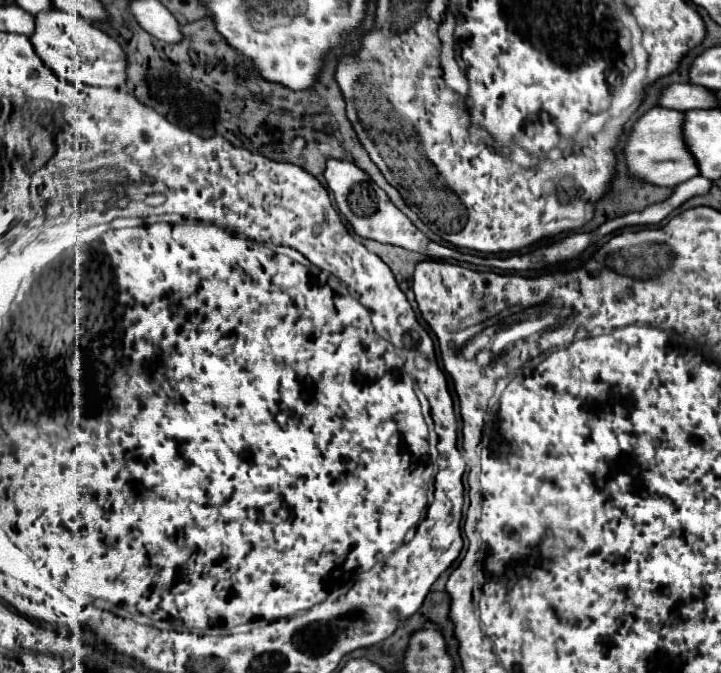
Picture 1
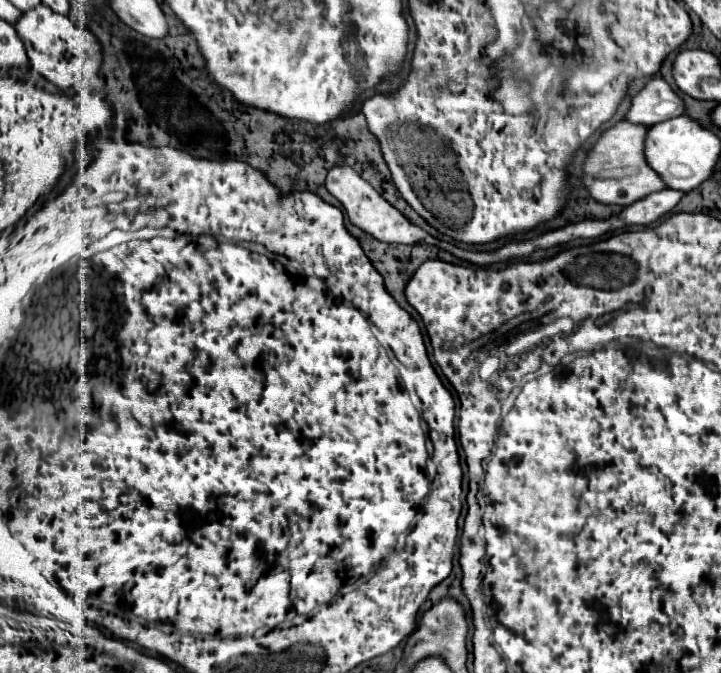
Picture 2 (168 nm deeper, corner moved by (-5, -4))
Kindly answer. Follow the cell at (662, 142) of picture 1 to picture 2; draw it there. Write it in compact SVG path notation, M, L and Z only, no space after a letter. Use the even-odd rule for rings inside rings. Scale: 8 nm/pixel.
M620 121L606 129L592 145L586 161L582 163L582 185L594 201L626 207L630 205L630 201L664 189L660 177L656 177L656 173L652 173L652 169L648 169L648 163L644 161L644 133L644 125L628 125L628 121Z

